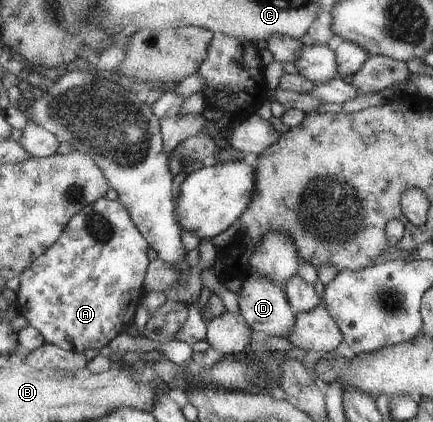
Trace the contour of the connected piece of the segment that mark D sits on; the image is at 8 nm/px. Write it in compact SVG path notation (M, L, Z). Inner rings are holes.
M252 269L247 281L243 281L243 288L239 291L238 296L240 310L238 315L252 331L285 338L288 338L291 331L294 331L297 314L290 307L283 286L260 277L260 274Z

